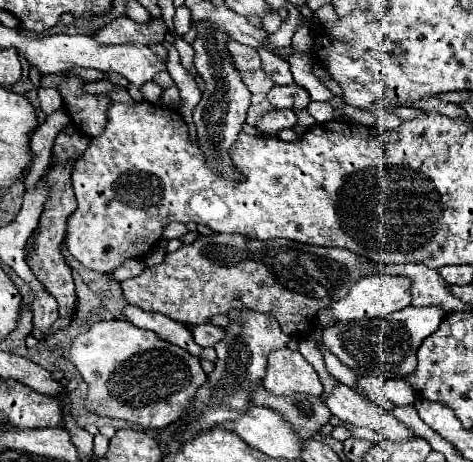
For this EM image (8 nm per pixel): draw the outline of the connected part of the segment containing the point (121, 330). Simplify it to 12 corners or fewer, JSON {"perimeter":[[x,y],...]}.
{"perimeter":[[123,320],[63,358],[89,412],[165,428],[207,382],[199,358]]}

